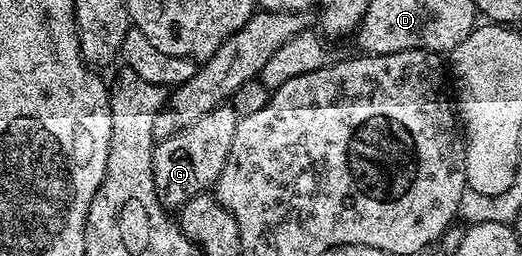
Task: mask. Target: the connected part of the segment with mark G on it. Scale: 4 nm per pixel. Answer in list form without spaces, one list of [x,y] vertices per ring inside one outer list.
[[[223,104],[200,116],[200,120],[183,125],[179,134],[157,143],[154,148],[152,172],[156,192],[163,206],[180,208],[198,194],[209,191],[218,181],[232,148],[232,136],[236,133],[239,116],[233,106]]]

